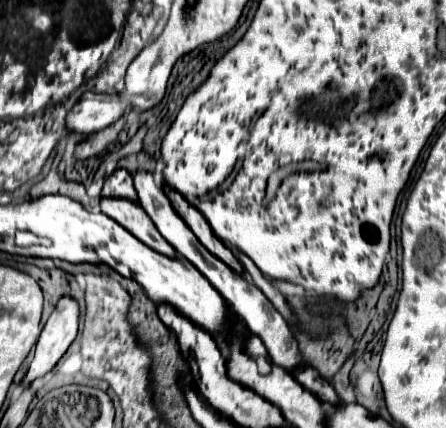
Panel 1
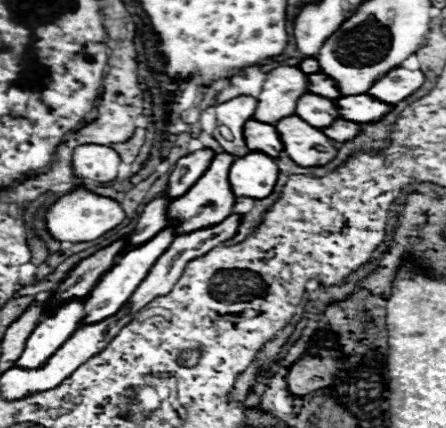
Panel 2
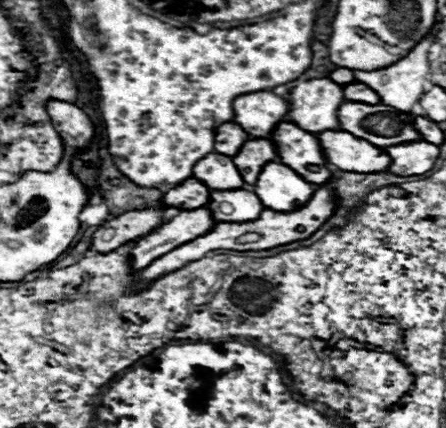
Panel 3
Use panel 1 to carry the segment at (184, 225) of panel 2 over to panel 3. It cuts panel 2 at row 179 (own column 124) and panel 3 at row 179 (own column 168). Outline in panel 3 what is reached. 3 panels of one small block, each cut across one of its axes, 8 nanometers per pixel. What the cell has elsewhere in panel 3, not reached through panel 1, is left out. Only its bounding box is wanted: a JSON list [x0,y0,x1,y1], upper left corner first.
[234,138,276,184]

